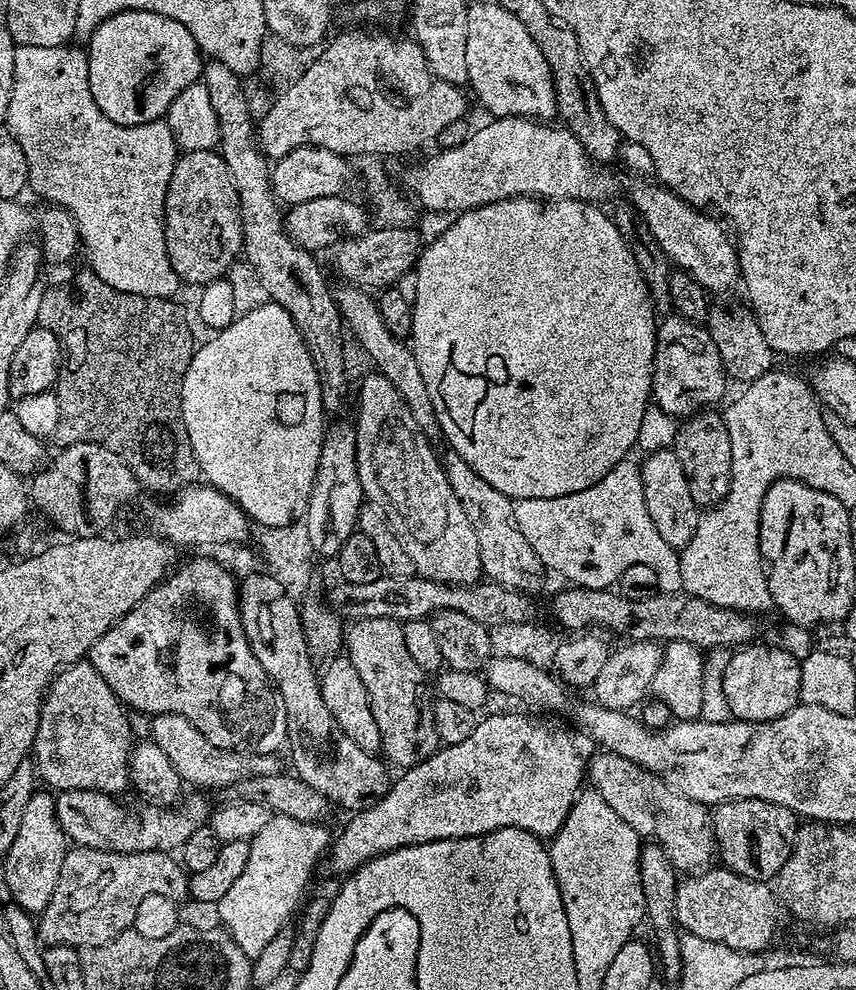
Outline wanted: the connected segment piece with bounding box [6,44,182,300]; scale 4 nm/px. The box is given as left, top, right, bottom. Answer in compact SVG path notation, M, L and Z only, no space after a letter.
M62 44L58 46L19 46L14 54L14 78L10 90L10 106L8 107L6 127L26 156L27 187L31 190L33 188L44 199L41 201L55 202L59 207L66 209L74 218L76 228L80 231L82 252L88 255L87 267L94 274L98 274L98 278L102 278L102 282L106 282L106 286L114 286L114 290L122 290L126 294L142 294L146 298L166 300L175 297L177 295L175 292L182 288L182 282L178 278L178 274L174 274L174 266L170 266L170 258L166 250L164 203L166 202L166 190L170 186L170 174L174 174L174 166L178 159L176 140L172 136L167 119L164 118L134 126L122 126L118 122L110 122L110 118L106 118L106 114L102 114L102 110L98 110L98 106L90 94L87 51L83 47L72 47Z

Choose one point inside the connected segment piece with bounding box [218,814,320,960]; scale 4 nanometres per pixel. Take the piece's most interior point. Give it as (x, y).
(254, 910)

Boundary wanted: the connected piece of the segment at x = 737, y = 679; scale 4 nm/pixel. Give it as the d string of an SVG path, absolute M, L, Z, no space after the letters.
M753 642L740 646L729 655L724 671L726 702L730 702L733 717L738 720L773 720L784 716L801 703L799 676L801 661L794 659L788 651L779 646Z

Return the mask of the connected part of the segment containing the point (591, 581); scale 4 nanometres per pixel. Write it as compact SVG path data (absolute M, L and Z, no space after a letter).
M635 459L620 460L594 486L578 490L578 494L515 501L514 522L545 569L565 576L569 585L611 589L630 567L648 566L656 572L656 588L661 593L676 594L683 589L680 552L666 546L650 522Z

